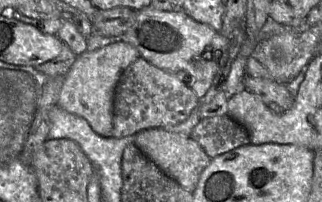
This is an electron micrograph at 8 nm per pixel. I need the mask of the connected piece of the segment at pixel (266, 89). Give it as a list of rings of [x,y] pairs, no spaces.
[[[245,75],[244,87],[245,90],[260,97],[267,106],[270,103],[276,103],[284,111],[289,110],[295,100],[285,84],[280,84],[273,80]]]

